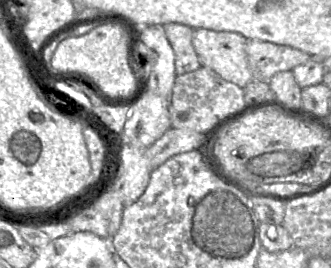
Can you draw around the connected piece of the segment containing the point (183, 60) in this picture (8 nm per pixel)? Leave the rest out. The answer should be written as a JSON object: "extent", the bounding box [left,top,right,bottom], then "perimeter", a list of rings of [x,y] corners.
{"extent":[163,23,201,75],"perimeter":[[[166,23],[163,29],[174,51],[177,75],[199,69],[201,62],[193,46],[194,29],[180,23]]]}

